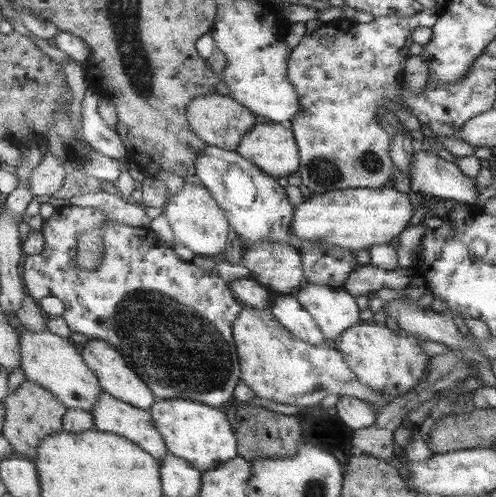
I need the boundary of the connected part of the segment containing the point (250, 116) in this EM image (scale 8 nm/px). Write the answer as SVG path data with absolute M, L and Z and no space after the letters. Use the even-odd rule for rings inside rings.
M221 94L198 97L189 104L187 116L192 124L193 132L197 133L208 145L236 152L240 148L243 136L249 134L259 123L259 116L239 101Z

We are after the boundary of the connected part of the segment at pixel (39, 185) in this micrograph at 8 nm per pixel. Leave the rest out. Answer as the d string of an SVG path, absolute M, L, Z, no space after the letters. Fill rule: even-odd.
M47 150L39 167L31 173L29 188L35 196L49 196L51 198L52 194L61 190L65 176L67 176L67 171L57 156Z

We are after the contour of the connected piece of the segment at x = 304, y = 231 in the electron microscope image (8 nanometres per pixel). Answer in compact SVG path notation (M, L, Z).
M394 187L381 188L348 188L343 190L331 190L325 194L307 196L295 206L295 220L293 220L293 233L302 241L321 241L328 245L348 248L353 250L367 250L381 244L389 245L393 238L397 238L401 232L407 230L411 224L411 218L415 214L415 204L411 199L411 193L399 192Z

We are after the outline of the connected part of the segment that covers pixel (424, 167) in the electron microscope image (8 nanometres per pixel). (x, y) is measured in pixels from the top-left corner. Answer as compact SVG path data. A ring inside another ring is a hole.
M417 149L410 170L412 192L455 200L475 208L479 193L474 179L469 178L457 165L439 159L435 151Z

